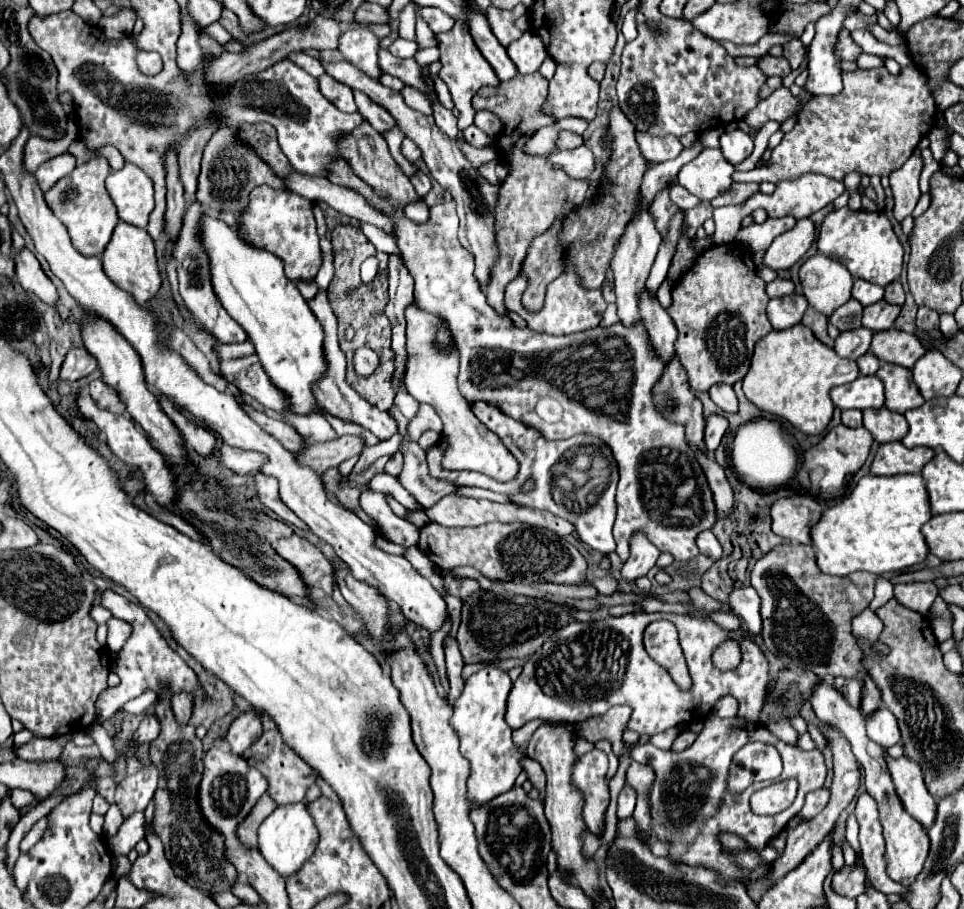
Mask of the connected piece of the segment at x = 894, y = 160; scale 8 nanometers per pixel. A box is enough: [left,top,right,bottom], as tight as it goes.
[734,66,936,182]

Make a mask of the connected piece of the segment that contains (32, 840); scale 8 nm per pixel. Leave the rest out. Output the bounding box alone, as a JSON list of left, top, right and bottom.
[20,818,48,852]

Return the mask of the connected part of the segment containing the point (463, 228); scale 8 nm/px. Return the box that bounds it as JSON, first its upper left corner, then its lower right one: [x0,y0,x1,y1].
[322,62,498,288]

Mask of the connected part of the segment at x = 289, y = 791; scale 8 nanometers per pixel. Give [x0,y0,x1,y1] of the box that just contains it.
[242,728,320,806]

